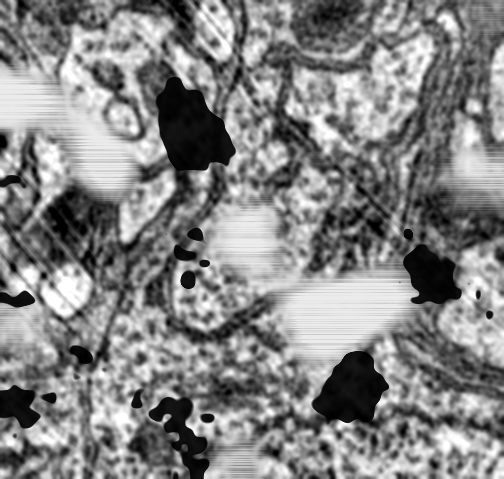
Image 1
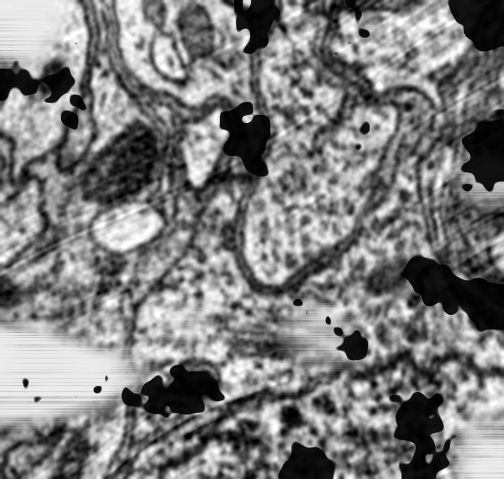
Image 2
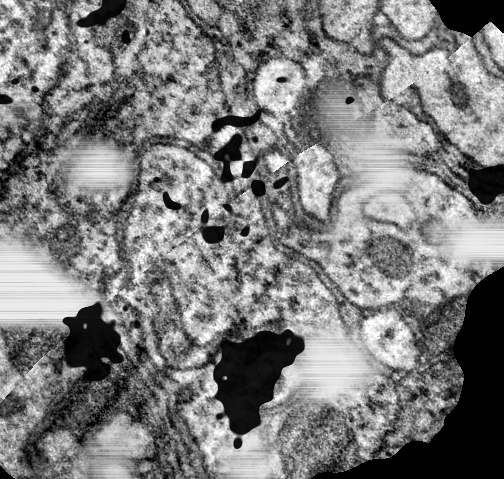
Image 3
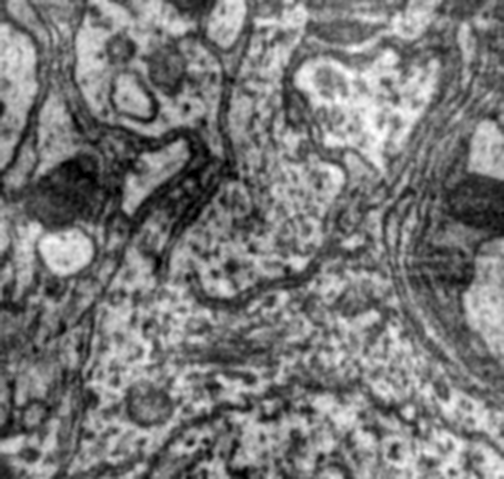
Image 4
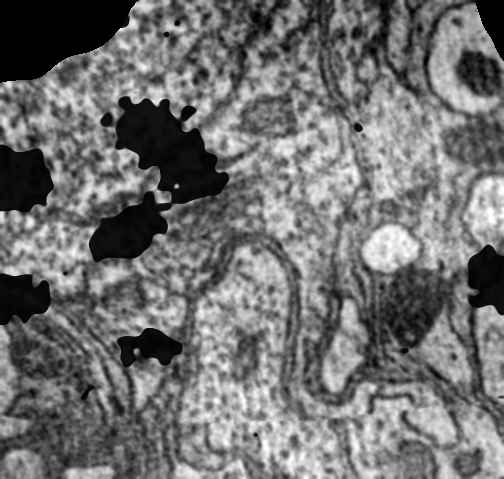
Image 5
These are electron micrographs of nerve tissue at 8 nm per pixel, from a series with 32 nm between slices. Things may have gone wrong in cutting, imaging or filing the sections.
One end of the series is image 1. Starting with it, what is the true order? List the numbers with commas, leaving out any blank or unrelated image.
1, 2, 3, 4, 5

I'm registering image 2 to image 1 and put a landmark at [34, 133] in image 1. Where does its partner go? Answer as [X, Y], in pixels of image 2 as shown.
[92, 64]

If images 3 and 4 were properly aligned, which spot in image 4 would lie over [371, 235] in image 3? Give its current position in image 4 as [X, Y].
[164, 96]

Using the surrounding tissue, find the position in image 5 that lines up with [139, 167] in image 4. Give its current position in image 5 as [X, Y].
[361, 348]

